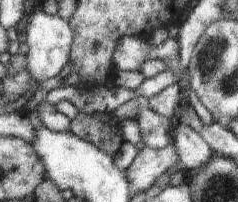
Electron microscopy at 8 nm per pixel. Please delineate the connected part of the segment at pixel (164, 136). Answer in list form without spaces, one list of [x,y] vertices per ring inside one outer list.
[[[136,98],[140,106],[138,111],[138,121],[142,141],[147,148],[164,148],[168,143],[172,143],[172,132],[175,121],[168,117],[155,113],[147,104],[145,98]]]

